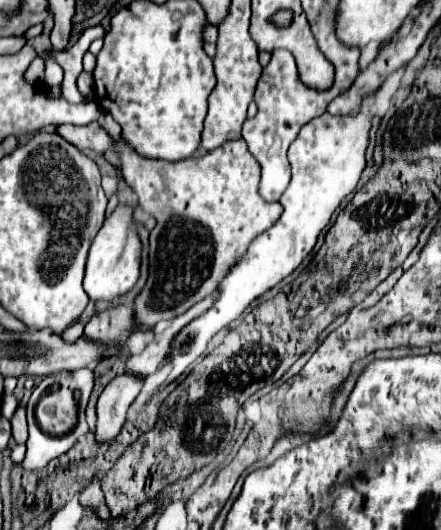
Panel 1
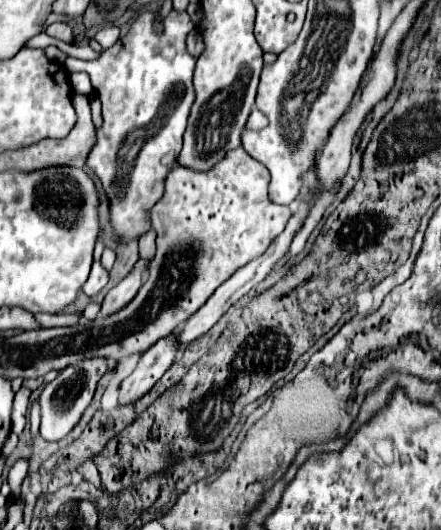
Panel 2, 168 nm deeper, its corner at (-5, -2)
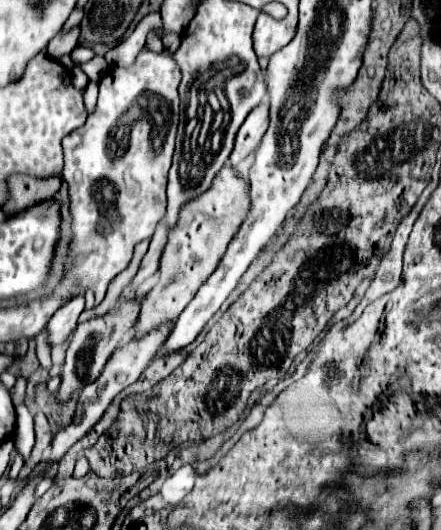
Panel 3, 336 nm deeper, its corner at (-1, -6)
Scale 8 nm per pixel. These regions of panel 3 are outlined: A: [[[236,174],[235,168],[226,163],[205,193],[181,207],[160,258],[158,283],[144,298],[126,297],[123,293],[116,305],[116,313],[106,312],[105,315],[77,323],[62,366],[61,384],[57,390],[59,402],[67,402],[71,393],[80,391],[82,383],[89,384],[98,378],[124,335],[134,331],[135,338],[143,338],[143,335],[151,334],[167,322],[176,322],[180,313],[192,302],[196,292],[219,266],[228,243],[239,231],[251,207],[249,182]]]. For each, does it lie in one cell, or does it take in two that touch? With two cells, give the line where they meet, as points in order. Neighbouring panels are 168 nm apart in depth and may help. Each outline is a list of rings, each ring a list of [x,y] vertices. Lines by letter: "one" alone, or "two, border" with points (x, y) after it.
A: two, border (143, 298), (139, 314), (133, 325), (134, 330)

